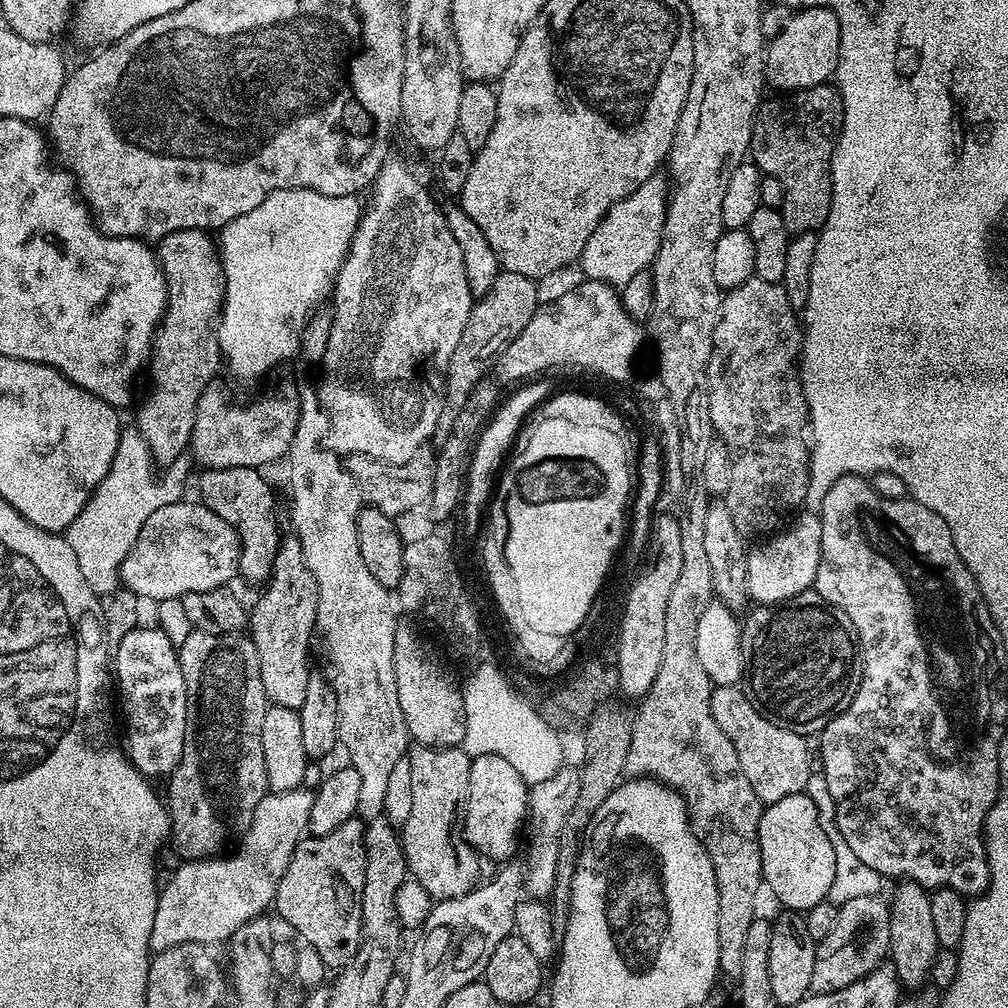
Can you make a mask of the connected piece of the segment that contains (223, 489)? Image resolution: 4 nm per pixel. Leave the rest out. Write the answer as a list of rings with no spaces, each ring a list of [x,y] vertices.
[[[209,468],[201,473],[199,502],[218,514],[219,518],[224,518],[240,539],[239,575],[248,580],[267,581],[272,575],[272,563],[280,548],[282,531],[280,532],[280,524],[276,521],[276,496],[272,493],[271,486],[264,481],[265,473],[259,468]]]

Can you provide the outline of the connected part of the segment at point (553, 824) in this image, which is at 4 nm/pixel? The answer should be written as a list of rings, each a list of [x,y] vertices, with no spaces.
[[[562,766],[550,778],[531,785],[528,795],[528,864],[524,874],[527,893],[535,899],[549,899],[552,894],[558,867],[558,844],[566,818],[574,808],[579,794],[579,771]]]

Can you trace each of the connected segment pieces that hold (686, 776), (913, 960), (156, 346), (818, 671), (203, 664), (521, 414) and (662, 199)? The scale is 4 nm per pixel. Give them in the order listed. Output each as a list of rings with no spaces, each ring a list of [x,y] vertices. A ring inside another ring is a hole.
[[[694,502],[694,508],[685,508],[686,521],[681,523],[682,530],[682,571],[678,573],[678,582],[674,582],[674,590],[670,594],[670,603],[666,605],[666,635],[664,636],[662,645],[662,664],[658,666],[658,678],[654,678],[654,686],[650,686],[650,690],[639,701],[640,709],[635,710],[632,719],[632,741],[630,742],[629,753],[626,754],[626,762],[624,771],[632,778],[651,778],[658,780],[662,784],[667,784],[676,792],[680,793],[685,802],[687,802],[690,809],[690,819],[692,822],[692,829],[696,832],[697,838],[702,842],[702,846],[706,850],[706,854],[710,854],[710,862],[714,866],[714,878],[718,882],[718,954],[720,955],[720,970],[726,977],[738,978],[742,974],[742,953],[744,943],[746,943],[746,934],[750,931],[750,922],[758,919],[758,912],[756,912],[756,895],[759,894],[760,888],[762,892],[762,854],[758,846],[758,822],[760,821],[760,813],[762,805],[758,794],[754,794],[754,786],[750,786],[750,782],[746,778],[746,774],[742,770],[742,762],[738,762],[738,750],[734,750],[734,742],[730,742],[730,738],[726,738],[726,734],[722,734],[722,726],[718,726],[718,722],[714,722],[714,714],[712,713],[712,679],[706,674],[706,670],[702,670],[702,662],[698,662],[698,618],[702,618],[702,610],[706,610],[706,606],[710,606],[714,602],[714,574],[710,570],[710,558],[706,558],[706,526],[702,521],[706,518],[708,513],[708,506],[700,506],[698,502]]]
[[[901,881],[890,898],[890,963],[905,989],[915,990],[927,985],[931,966],[939,947],[935,937],[935,925],[931,918],[930,894],[925,888],[912,881]]]
[[[203,228],[178,230],[165,236],[158,244],[160,269],[168,280],[168,301],[164,317],[160,319],[160,326],[152,339],[152,355],[146,365],[146,376],[152,381],[148,384],[148,393],[145,394],[140,409],[139,404],[135,409],[135,427],[148,445],[153,461],[160,466],[172,464],[179,456],[189,451],[198,398],[203,394],[204,387],[217,379],[216,371],[222,368],[216,322],[220,315],[220,305],[224,302],[224,271],[220,265],[217,241],[208,236],[211,235]]]
[[[814,590],[798,594],[781,604],[766,604],[753,607],[748,617],[743,617],[740,629],[740,649],[742,650],[742,674],[740,679],[746,698],[762,718],[796,732],[805,738],[824,731],[824,727],[842,714],[860,685],[862,661],[860,639],[850,614],[822,598]]]
[[[193,630],[178,651],[182,678],[186,678],[188,683],[188,725],[182,758],[166,780],[170,844],[181,861],[211,860],[221,855],[233,842],[239,841],[254,818],[254,810],[258,810],[258,802],[262,802],[269,791],[266,758],[262,758],[262,718],[266,718],[270,701],[262,686],[262,666],[258,666],[258,650],[251,635],[240,630]]]
[[[544,378],[537,379],[535,382],[525,383],[523,386],[517,388],[520,389],[518,389],[509,400],[507,397],[507,399],[497,407],[496,411],[492,414],[492,419],[489,420],[488,425],[484,427],[484,433],[478,442],[476,453],[472,459],[472,468],[468,471],[466,499],[462,504],[462,513],[464,512],[464,524],[469,528],[469,533],[472,534],[481,531],[480,515],[486,512],[486,505],[489,503],[488,495],[494,492],[494,477],[501,471],[502,465],[509,455],[508,447],[511,446],[512,439],[515,438],[516,431],[520,428],[520,423],[522,423],[524,419],[527,421],[554,392],[554,389],[544,381]]]
[[[663,175],[651,176],[634,194],[616,202],[590,234],[578,261],[584,267],[584,276],[603,284],[623,286],[634,274],[645,271],[658,254],[658,246],[664,229],[664,215],[668,209],[670,184]]]

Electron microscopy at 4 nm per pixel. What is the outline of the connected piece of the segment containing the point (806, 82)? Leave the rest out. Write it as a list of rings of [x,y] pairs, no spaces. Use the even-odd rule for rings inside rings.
[[[802,8],[789,16],[784,29],[767,41],[764,53],[765,81],[784,94],[829,83],[836,75],[840,57],[840,23],[831,10]]]

